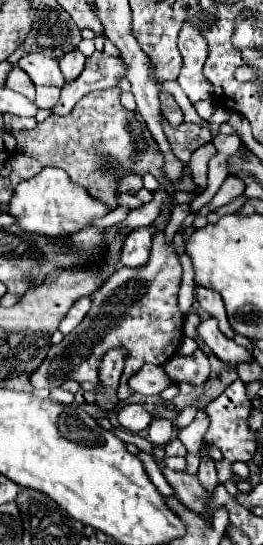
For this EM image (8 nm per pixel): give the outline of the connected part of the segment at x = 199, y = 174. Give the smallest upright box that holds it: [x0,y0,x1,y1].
[188,145,214,187]

